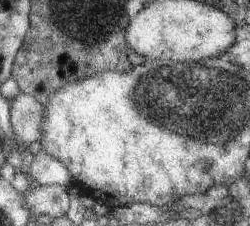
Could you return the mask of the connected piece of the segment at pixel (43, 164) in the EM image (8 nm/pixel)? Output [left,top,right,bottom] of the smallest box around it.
[25,149,72,186]

